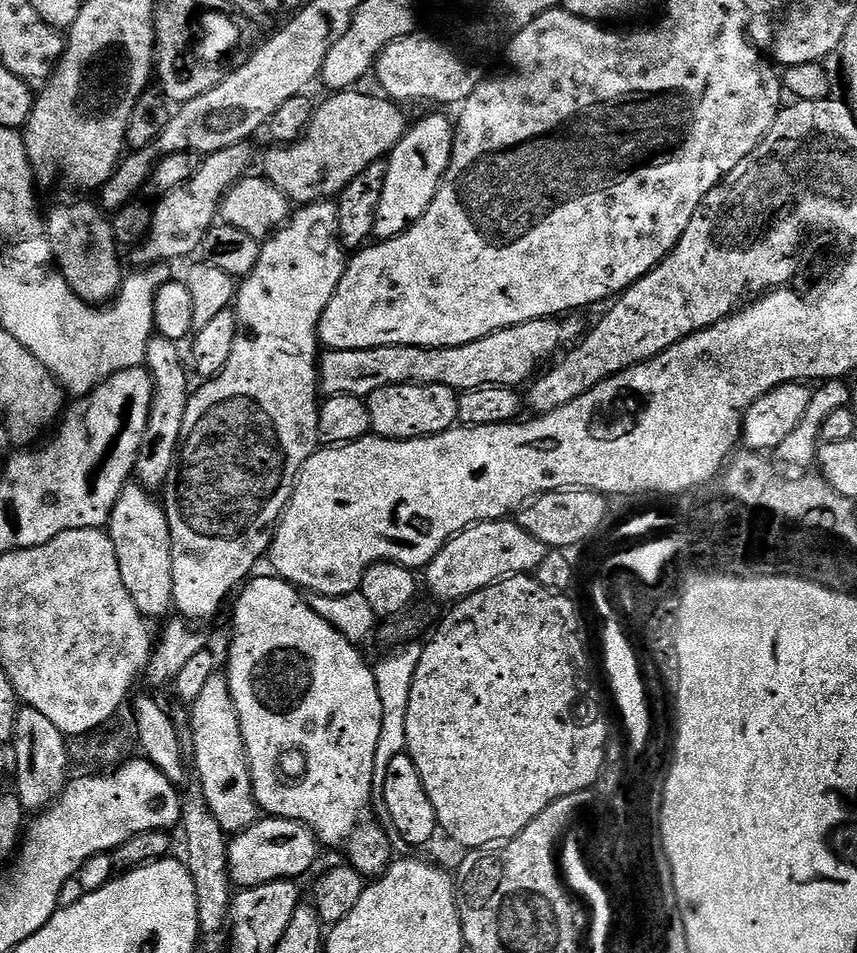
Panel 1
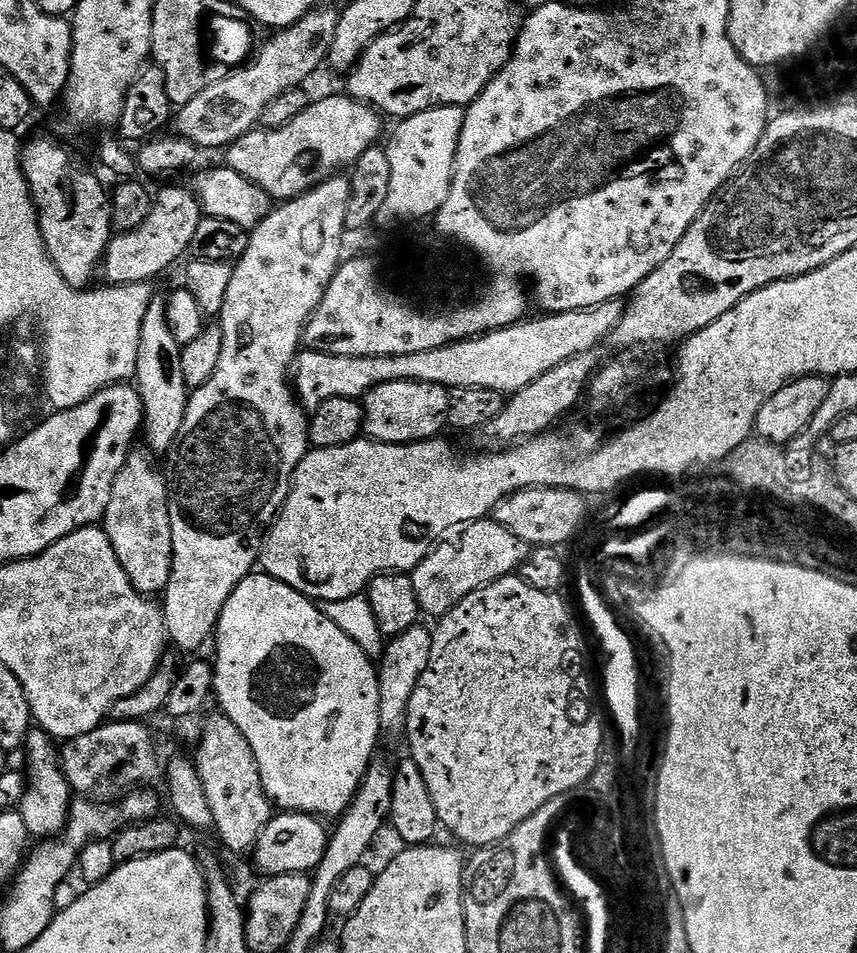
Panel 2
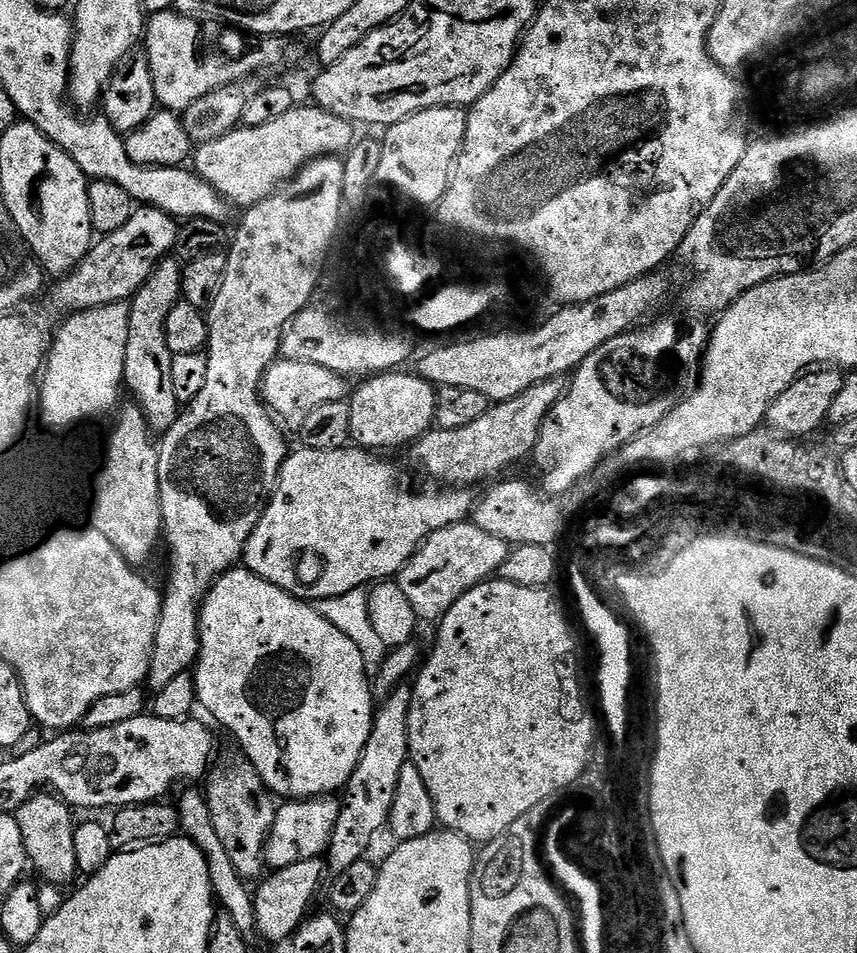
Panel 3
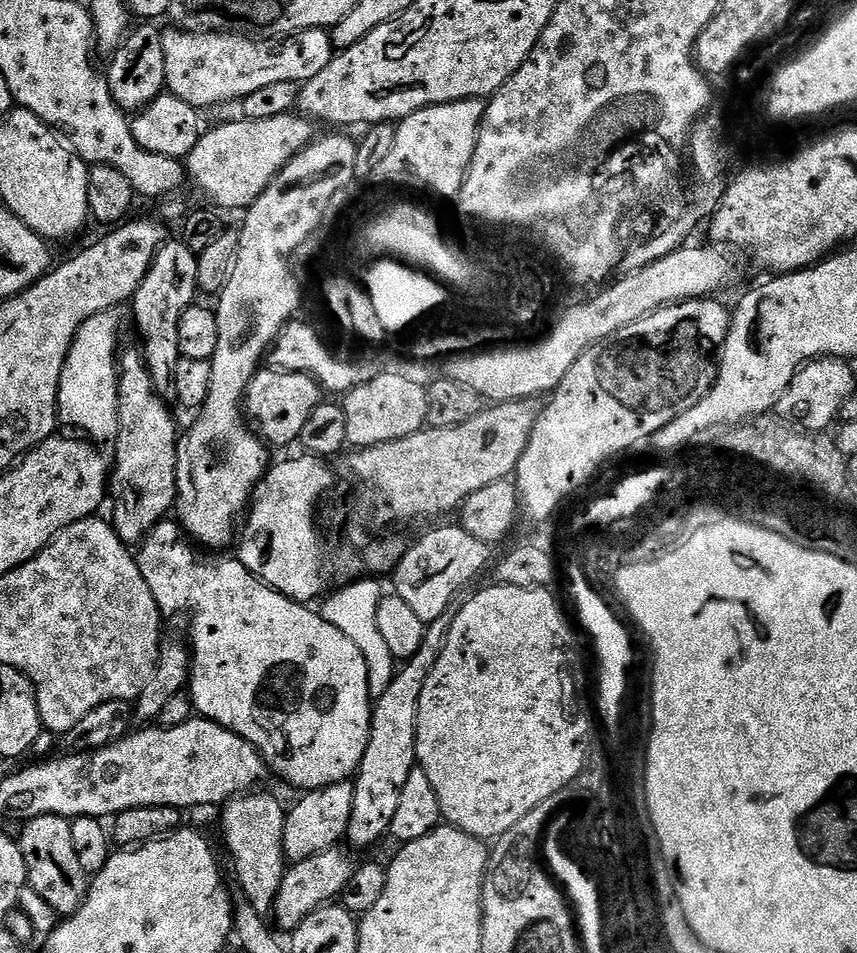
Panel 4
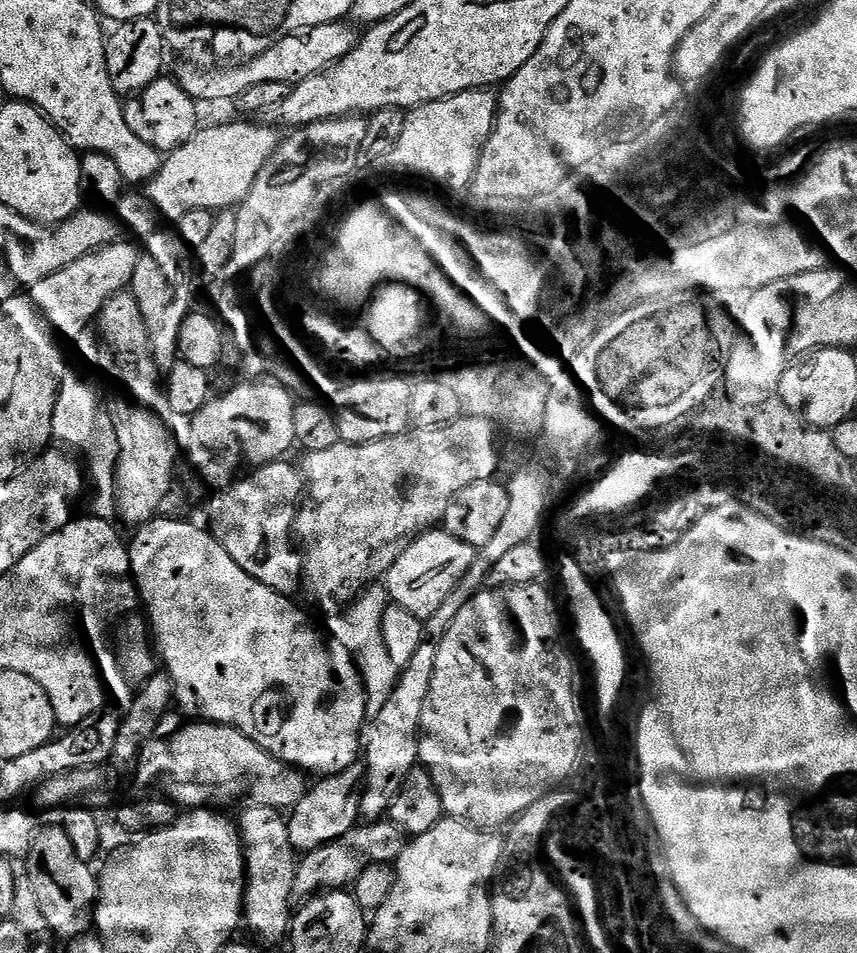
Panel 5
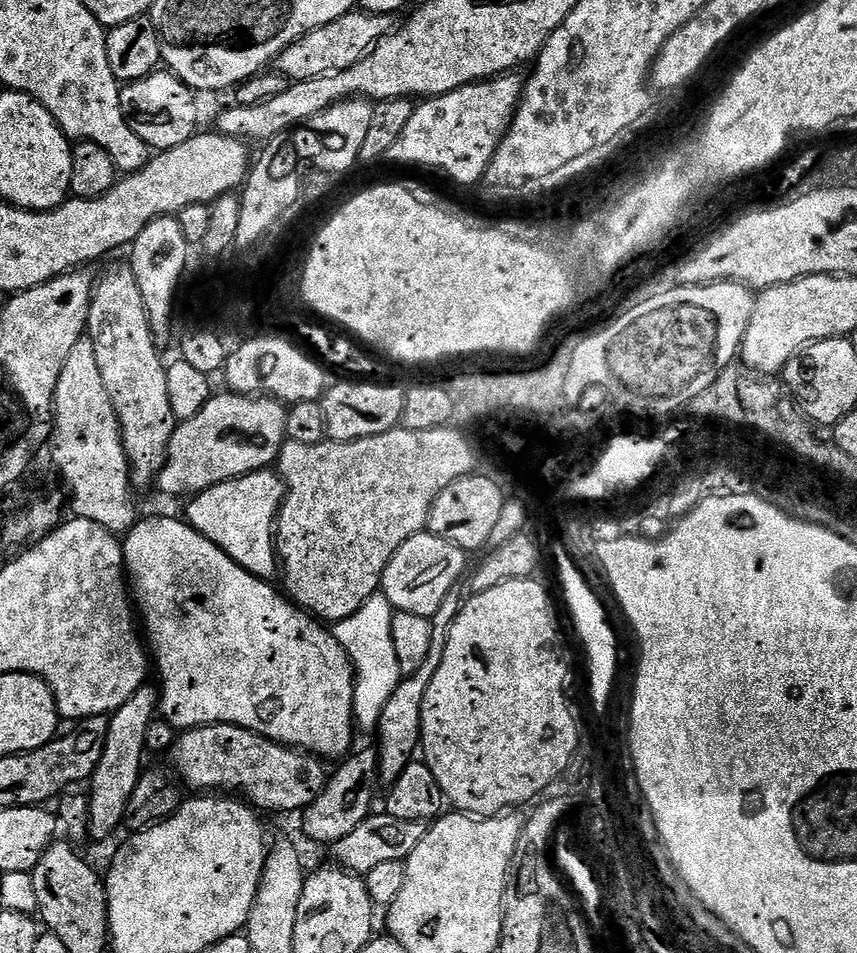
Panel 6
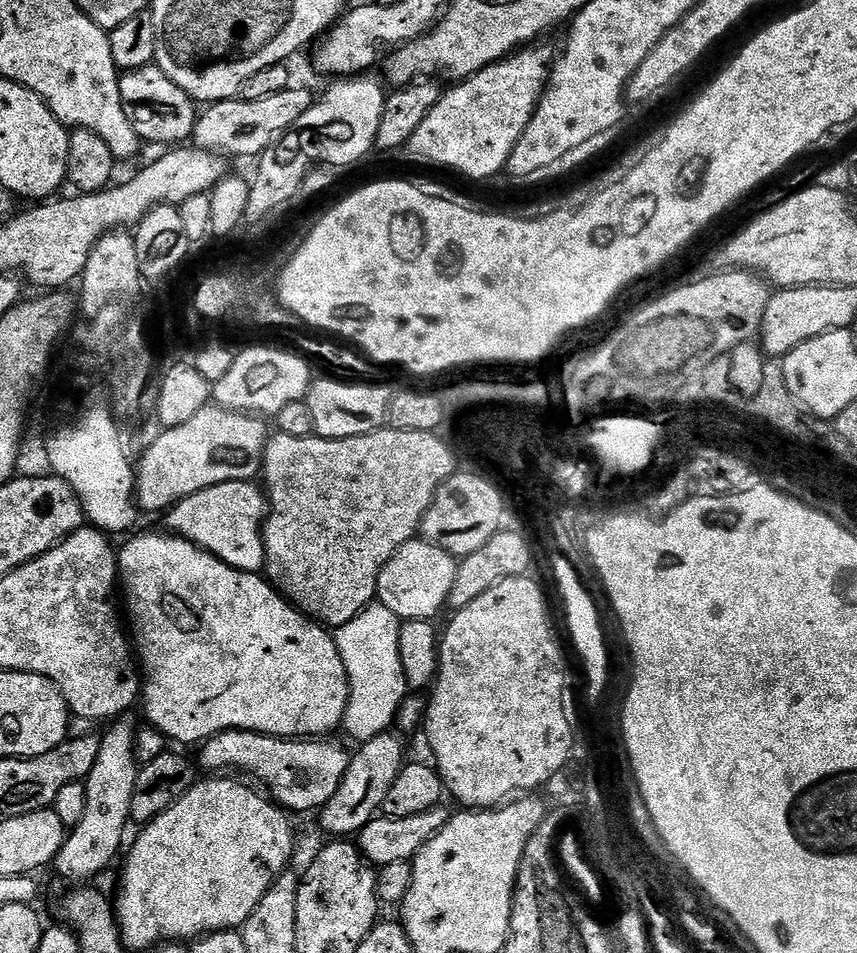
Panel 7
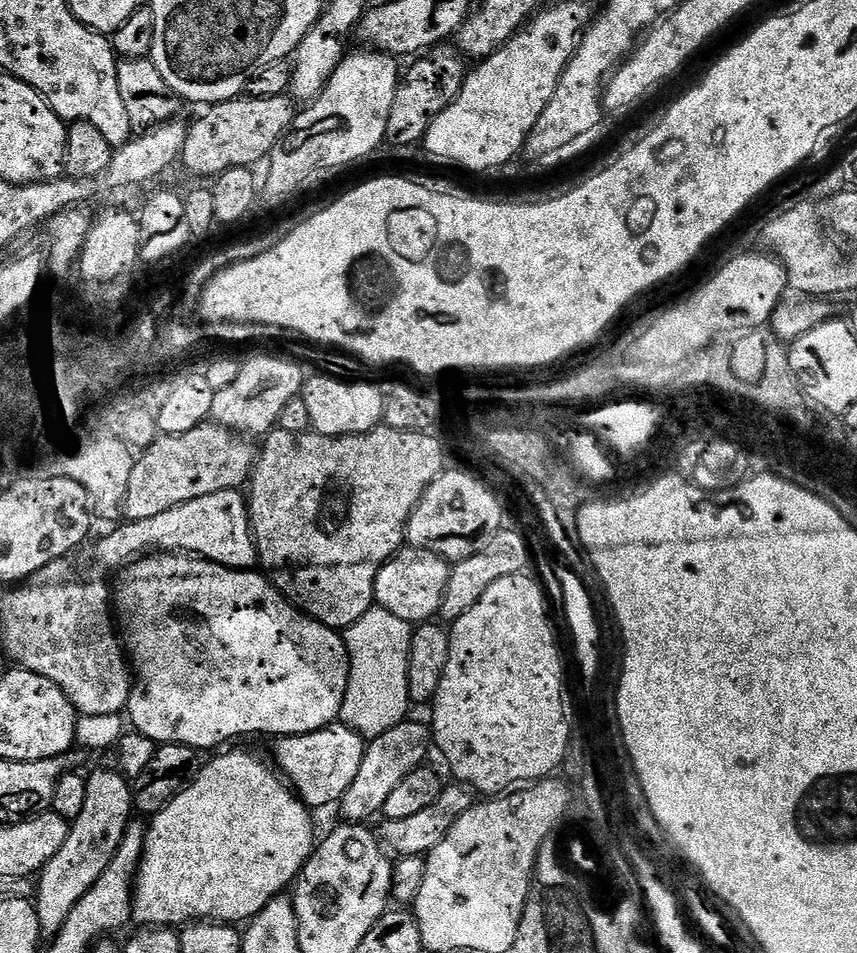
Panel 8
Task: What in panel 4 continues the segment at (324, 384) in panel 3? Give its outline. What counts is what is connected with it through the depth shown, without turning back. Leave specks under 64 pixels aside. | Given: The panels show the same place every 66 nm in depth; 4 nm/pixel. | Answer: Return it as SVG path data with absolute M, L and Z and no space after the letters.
M264 366L248 383L243 407L254 424L256 419L255 427L269 445L295 445L299 441L302 426L306 426L306 418L310 418L312 411L322 403L320 391L322 388L315 376L309 376L306 372L275 372L274 369Z

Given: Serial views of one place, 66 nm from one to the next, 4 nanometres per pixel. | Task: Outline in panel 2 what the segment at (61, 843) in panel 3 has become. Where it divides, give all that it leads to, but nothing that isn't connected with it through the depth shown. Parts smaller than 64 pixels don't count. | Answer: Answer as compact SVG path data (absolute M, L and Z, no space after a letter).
M33 727L24 740L22 755L28 759L24 793L18 805L18 810L22 814L22 822L26 822L29 837L55 837L68 825L68 812L72 809L74 799L73 790L68 785L68 780L64 777L64 770L60 766L57 741L53 740L43 728Z

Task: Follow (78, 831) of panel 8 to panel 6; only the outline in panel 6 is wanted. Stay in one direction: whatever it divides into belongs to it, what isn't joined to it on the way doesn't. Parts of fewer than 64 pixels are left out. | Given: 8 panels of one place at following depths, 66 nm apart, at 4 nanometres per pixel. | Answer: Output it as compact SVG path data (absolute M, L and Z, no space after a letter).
M145 686L135 692L117 712L111 713L108 721L106 750L102 750L102 762L98 762L90 781L92 792L90 791L88 801L90 802L90 836L93 841L106 839L123 822L124 815L130 812L130 801L142 775L140 763L143 762L144 756L146 757L146 730L150 730L150 726L153 720L157 719L159 711L159 691L155 687Z

